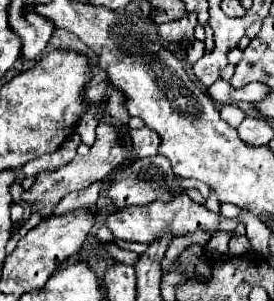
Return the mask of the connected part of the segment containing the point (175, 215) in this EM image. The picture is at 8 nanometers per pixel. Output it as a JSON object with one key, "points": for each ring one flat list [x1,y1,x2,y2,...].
{"points":[[179,195,173,201,153,201,147,205,127,205,117,209,113,215,107,217,107,227,111,233,119,239,125,241,135,241,135,243,151,243,159,233,171,231,173,235,189,235,195,233,197,227,205,227,207,231,215,233,217,229,227,229,233,231,235,225,241,223,241,219,227,219,223,215,215,215,209,209,205,209,199,203,193,203,187,195]]}

